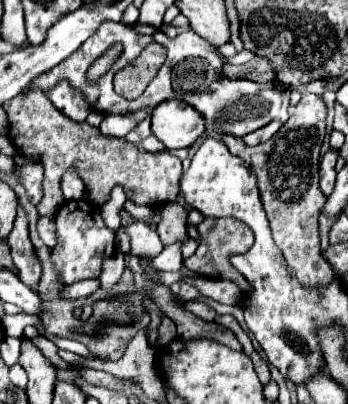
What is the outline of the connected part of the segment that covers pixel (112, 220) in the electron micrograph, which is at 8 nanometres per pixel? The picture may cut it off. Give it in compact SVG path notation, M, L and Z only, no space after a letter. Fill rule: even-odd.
M115 186L112 189L110 200L100 209L101 216L108 228L117 230L121 226L119 212L123 209L125 200L126 195L122 186Z

